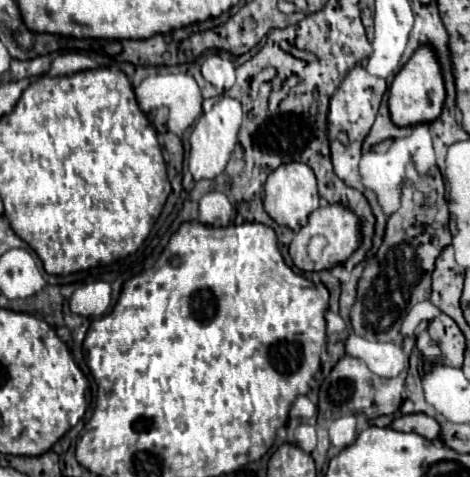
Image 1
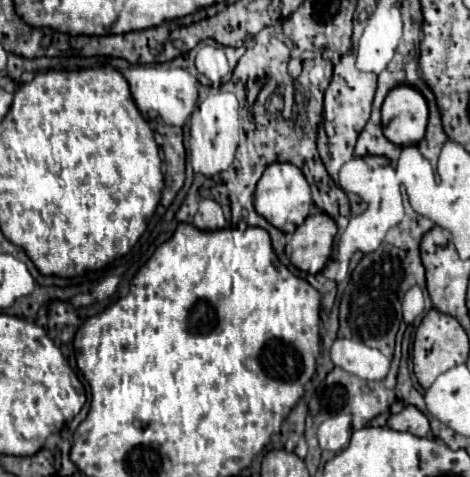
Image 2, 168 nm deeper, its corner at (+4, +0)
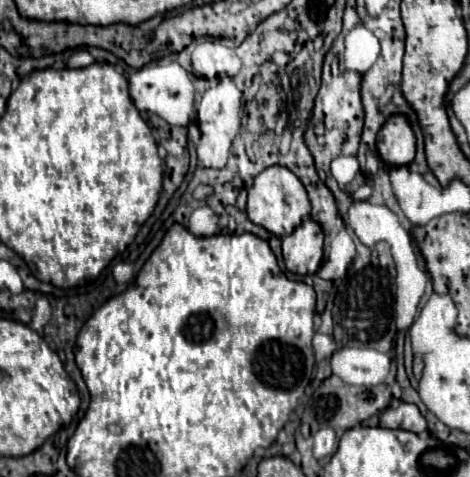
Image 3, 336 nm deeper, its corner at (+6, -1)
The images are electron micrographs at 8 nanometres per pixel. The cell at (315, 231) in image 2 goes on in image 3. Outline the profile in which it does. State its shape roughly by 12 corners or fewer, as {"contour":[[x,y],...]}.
{"contour":[[304,217],[282,237],[286,269],[314,275],[322,263],[324,233]]}

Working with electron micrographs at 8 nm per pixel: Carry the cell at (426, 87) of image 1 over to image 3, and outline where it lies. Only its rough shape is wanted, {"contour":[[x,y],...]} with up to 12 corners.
{"contour":[[394,113],[378,133],[388,167],[408,165],[416,135],[406,115]]}

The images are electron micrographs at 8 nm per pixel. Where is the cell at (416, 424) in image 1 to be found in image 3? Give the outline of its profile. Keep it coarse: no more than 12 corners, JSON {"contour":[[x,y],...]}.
{"contour":[[412,403],[380,413],[380,427],[426,431],[426,419]]}

